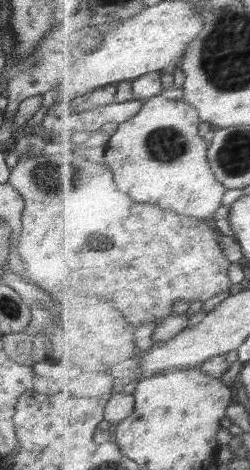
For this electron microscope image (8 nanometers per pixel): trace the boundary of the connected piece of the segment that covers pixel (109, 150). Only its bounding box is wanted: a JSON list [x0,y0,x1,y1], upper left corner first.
[95,96,229,220]

